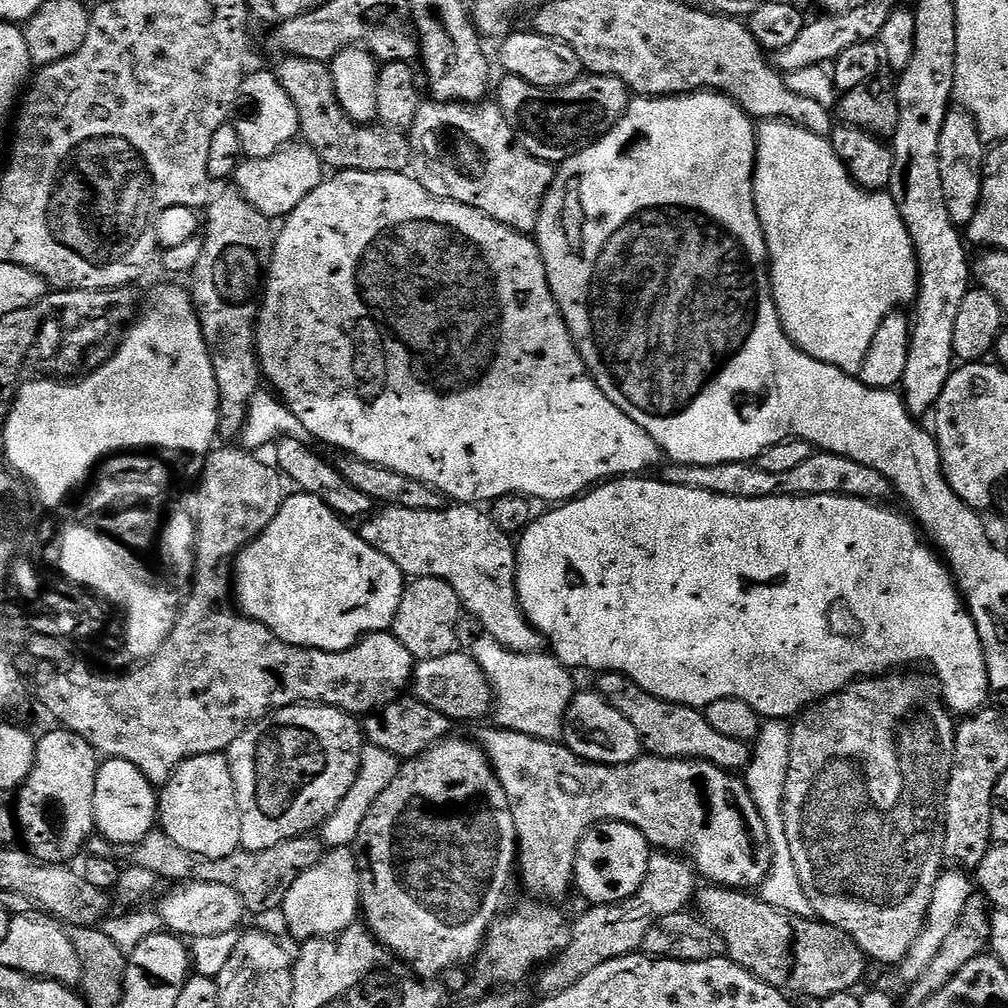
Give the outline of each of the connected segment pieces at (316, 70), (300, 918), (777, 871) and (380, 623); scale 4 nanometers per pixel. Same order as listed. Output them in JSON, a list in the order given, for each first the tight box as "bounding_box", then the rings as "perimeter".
[{"bounding_box":[274,56,412,172],"perimeter":[[[300,56],[281,59],[274,75],[290,94],[294,110],[298,110],[299,135],[309,144],[318,158],[336,172],[403,172],[409,171],[412,162],[412,145],[405,133],[394,128],[356,124],[342,110],[334,90],[332,69],[322,60],[303,60]]]},{"bounding_box":[282,848,361,942],"perimeter":[[[333,848],[325,851],[324,857],[310,870],[306,870],[306,874],[302,874],[298,882],[294,882],[294,886],[290,886],[282,909],[284,924],[296,942],[318,940],[334,936],[338,932],[345,932],[357,923],[361,912],[360,867],[356,864],[356,854],[352,848]]]},{"bounding_box":[746,720,810,916],"perimeter":[[[772,720],[761,727],[760,736],[754,742],[752,761],[746,769],[746,783],[754,798],[754,806],[758,806],[758,814],[762,814],[762,822],[766,822],[768,834],[772,837],[772,868],[762,885],[762,899],[781,912],[808,916],[810,909],[798,882],[798,874],[794,870],[794,858],[790,858],[790,846],[784,825],[784,787],[790,766],[791,737],[792,729],[784,720]]]},{"bounding_box":[234,490,406,652],"perimeter":[[[299,490],[293,491],[293,493],[293,496],[292,493],[285,495],[274,522],[270,522],[270,526],[266,526],[266,530],[262,530],[258,539],[251,540],[236,558],[234,565],[234,600],[239,611],[250,619],[257,620],[262,626],[266,626],[282,642],[293,644],[299,648],[317,648],[323,652],[350,650],[358,641],[364,639],[365,636],[371,636],[373,632],[389,631],[394,618],[398,614],[398,606],[402,602],[402,594],[406,587],[404,573],[398,570],[398,566],[394,566],[394,562],[390,558],[386,558],[386,554],[374,550],[374,546],[367,544],[360,537],[359,531],[355,527],[347,528],[344,525],[347,523],[336,515],[333,508],[326,506],[326,502],[322,502],[322,498]]]}]

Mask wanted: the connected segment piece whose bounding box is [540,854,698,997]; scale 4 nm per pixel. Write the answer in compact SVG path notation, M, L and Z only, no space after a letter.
M652 854L648 857L646 878L640 889L621 904L598 904L589 907L571 925L572 937L558 959L555 959L540 978L540 988L545 997L556 996L570 990L590 970L598 970L611 960L639 953L644 946L646 934L662 918L685 911L693 903L698 891L698 873L691 863L680 854Z

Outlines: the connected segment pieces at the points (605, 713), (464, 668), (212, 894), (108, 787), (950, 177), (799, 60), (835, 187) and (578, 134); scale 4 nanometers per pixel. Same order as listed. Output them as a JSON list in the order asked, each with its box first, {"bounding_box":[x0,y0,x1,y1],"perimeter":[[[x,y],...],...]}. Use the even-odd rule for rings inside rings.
[{"bounding_box":[562,690,643,765],"perimeter":[[[595,690],[582,691],[572,699],[564,718],[562,737],[569,749],[587,763],[622,765],[639,759],[643,753],[643,740],[628,718],[618,714],[614,706],[604,701]]]},{"bounding_box":[411,650,494,722],"perimeter":[[[464,650],[446,654],[442,658],[421,660],[415,665],[411,687],[415,699],[438,710],[453,722],[480,720],[494,708],[492,684],[475,658]]]},{"bounding_box":[158,882,246,938],"perimeter":[[[180,882],[172,888],[160,900],[158,911],[161,925],[169,933],[181,938],[211,938],[214,934],[226,934],[235,932],[241,926],[246,909],[242,898],[230,886],[222,886],[218,882]]]},{"bounding_box":[94,758,158,846],"perimeter":[[[108,758],[101,763],[96,771],[94,782],[94,818],[95,831],[109,845],[129,844],[135,846],[151,834],[158,824],[158,788],[151,784],[134,766],[134,762]]]},{"bounding_box":[938,111,986,226],"perimeter":[[[949,111],[942,126],[938,158],[942,170],[942,194],[946,194],[946,210],[950,210],[950,218],[957,226],[967,226],[980,205],[986,159],[986,141],[980,137],[978,126],[969,112]]]},{"bounding_box":[774,4,890,73],"perimeter":[[[868,4],[857,6],[841,14],[824,14],[821,20],[805,23],[802,34],[798,34],[793,45],[786,46],[786,50],[774,53],[774,64],[781,73],[804,72],[815,64],[827,65],[842,54],[842,50],[850,50],[850,46],[858,46],[865,42],[879,41],[882,30],[888,24],[890,8],[884,4]]]},{"bounding_box":[752,120,920,373],"perimeter":[[[766,120],[757,127],[756,175],[752,181],[752,189],[756,199],[756,213],[768,247],[772,297],[784,333],[788,335],[790,342],[794,342],[794,346],[798,346],[800,351],[810,358],[818,362],[826,362],[830,366],[838,366],[838,370],[843,372],[859,373],[870,350],[870,342],[874,342],[874,334],[878,334],[878,326],[882,326],[882,322],[890,313],[904,306],[900,304],[911,305],[916,299],[916,291],[920,288],[920,267],[916,261],[916,251],[894,198],[887,191],[868,192],[865,188],[859,188],[844,163],[838,158],[838,154],[834,154],[831,139],[810,134],[810,130],[787,120]]]},{"bounding_box":[494,74,630,166],"perimeter":[[[584,74],[581,75],[580,79],[575,80],[575,82],[573,82],[570,86],[566,86],[565,88],[553,88],[551,90],[534,86],[530,82],[526,82],[517,76],[505,75],[503,79],[504,81],[501,82],[500,89],[497,90],[496,96],[494,92],[494,100],[495,103],[500,105],[500,109],[506,118],[506,122],[510,122],[510,126],[516,135],[516,141],[521,144],[521,146],[525,148],[531,156],[535,158],[535,160],[544,160],[547,164],[551,164],[553,166],[563,164],[565,160],[570,159],[572,156],[577,156],[577,154],[582,150],[586,150],[589,146],[596,143],[596,141],[601,140],[601,138],[624,117],[624,112],[630,103],[630,89],[628,89],[621,80],[614,78],[613,76],[593,76],[591,74]]]}]

